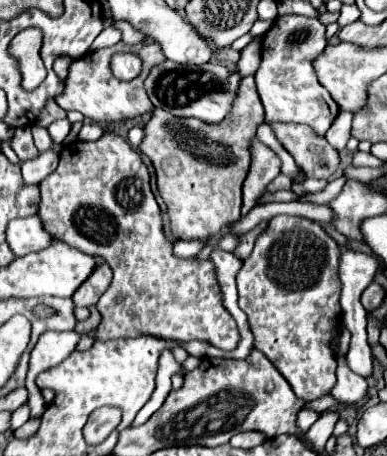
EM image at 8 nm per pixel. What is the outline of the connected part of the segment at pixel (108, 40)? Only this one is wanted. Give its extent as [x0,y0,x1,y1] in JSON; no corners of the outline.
[91,26,121,52]

